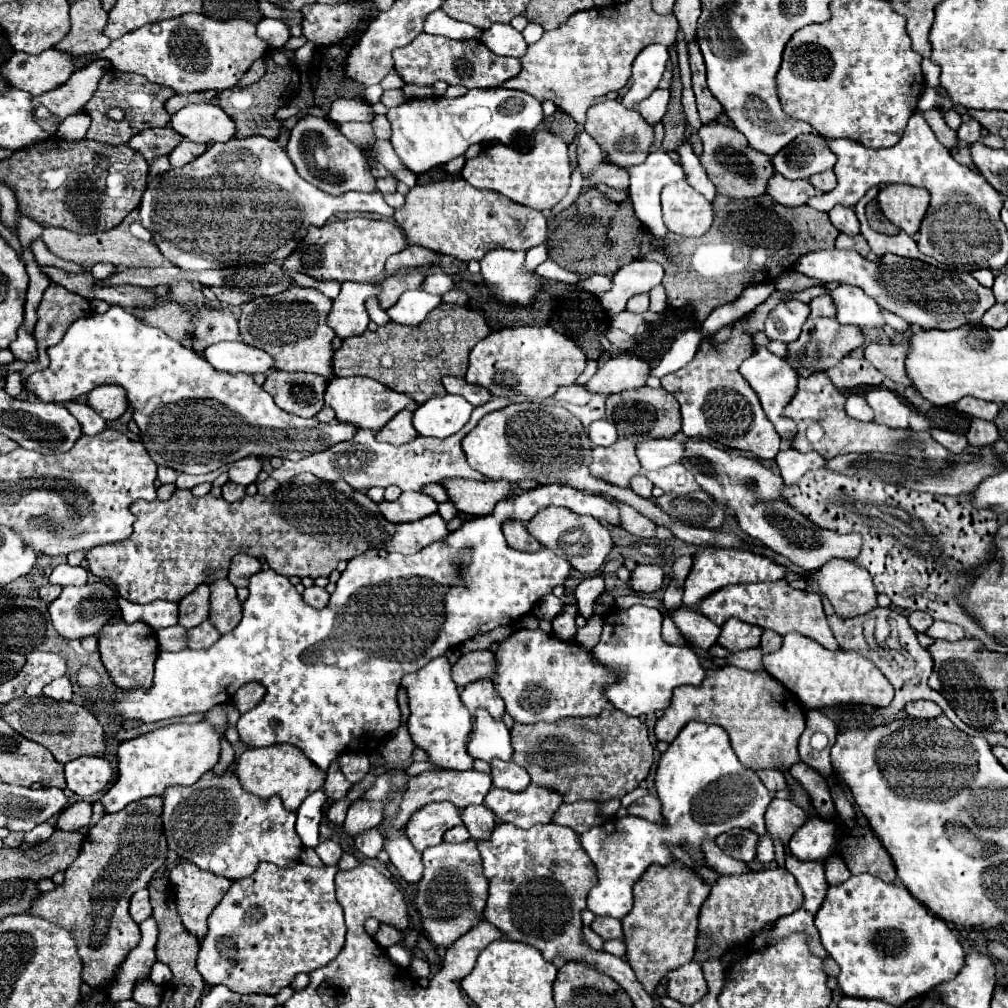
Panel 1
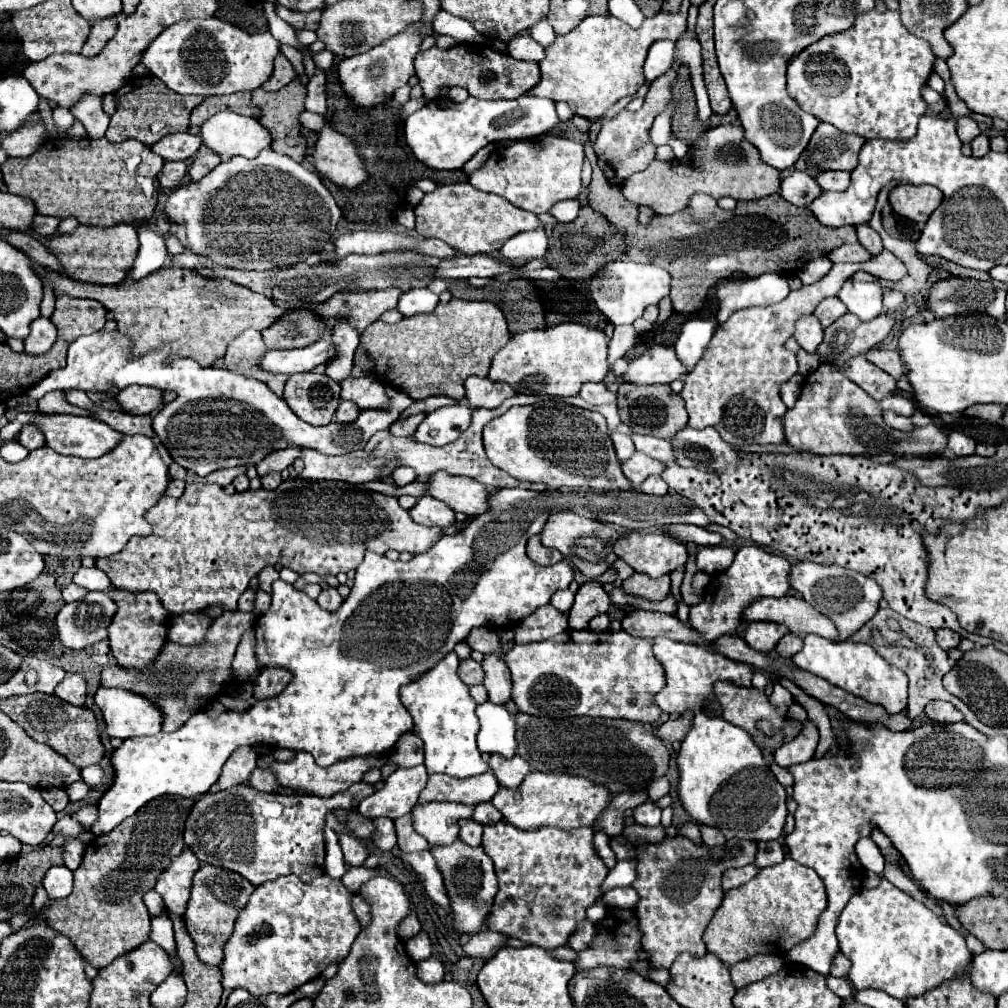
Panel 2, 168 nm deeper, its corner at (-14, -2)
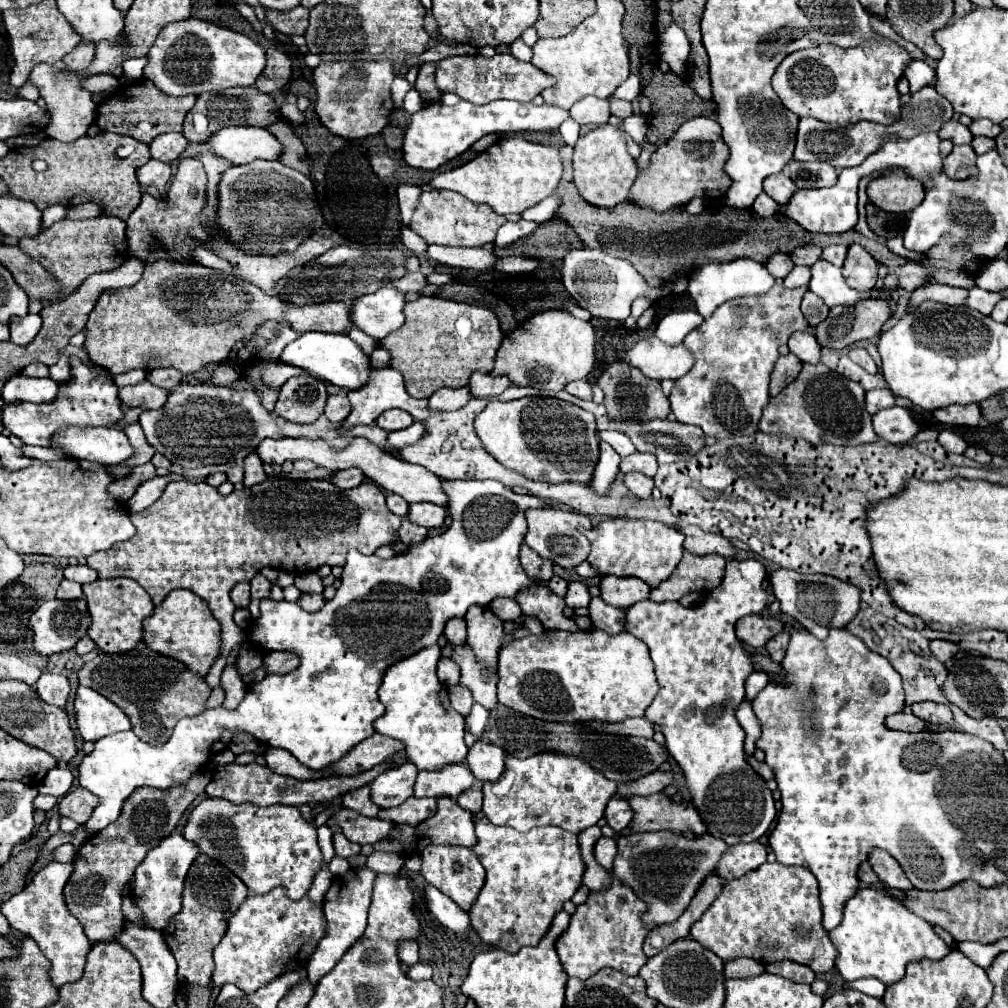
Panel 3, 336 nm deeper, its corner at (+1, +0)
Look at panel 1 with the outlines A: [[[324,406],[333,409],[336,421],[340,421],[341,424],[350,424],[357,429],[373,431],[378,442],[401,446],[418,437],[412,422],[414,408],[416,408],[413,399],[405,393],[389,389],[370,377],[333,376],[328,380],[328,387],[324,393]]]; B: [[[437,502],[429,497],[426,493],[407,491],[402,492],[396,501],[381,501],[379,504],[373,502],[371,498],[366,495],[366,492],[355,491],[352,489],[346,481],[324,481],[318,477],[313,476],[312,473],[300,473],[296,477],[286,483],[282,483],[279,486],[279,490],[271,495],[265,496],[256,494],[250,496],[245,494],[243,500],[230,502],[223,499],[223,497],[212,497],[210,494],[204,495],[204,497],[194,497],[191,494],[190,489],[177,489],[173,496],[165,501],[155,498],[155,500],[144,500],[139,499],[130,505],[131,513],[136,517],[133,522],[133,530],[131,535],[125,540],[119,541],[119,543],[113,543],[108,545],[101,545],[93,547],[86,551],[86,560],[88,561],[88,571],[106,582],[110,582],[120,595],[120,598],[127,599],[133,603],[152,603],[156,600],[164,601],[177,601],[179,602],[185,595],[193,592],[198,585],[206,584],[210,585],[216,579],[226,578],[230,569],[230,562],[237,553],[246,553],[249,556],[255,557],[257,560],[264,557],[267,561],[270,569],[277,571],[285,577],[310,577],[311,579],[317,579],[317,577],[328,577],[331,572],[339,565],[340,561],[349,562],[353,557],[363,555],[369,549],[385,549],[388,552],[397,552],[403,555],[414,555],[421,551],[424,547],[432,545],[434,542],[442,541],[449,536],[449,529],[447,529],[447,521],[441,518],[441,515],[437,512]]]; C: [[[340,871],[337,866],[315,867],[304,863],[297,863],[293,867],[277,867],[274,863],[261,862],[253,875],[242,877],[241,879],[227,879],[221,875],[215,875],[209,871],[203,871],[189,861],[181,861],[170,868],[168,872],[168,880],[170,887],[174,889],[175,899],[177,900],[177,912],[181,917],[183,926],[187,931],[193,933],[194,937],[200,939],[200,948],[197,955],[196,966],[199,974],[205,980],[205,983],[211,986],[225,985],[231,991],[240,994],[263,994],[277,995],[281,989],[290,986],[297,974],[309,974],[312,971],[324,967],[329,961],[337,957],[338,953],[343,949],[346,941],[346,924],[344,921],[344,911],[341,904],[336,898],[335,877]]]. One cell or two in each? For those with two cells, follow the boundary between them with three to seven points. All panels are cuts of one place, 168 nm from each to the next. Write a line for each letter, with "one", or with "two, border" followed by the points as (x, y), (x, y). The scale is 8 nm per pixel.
A: two, border (413, 410), (409, 407), (402, 408), (381, 428), (374, 432)
B: two, border (378, 504), (379, 513), (390, 522), (396, 523), (410, 522), (436, 512)
C: two, border (232, 880), (222, 898), (210, 911), (207, 917), (207, 931), (201, 940)

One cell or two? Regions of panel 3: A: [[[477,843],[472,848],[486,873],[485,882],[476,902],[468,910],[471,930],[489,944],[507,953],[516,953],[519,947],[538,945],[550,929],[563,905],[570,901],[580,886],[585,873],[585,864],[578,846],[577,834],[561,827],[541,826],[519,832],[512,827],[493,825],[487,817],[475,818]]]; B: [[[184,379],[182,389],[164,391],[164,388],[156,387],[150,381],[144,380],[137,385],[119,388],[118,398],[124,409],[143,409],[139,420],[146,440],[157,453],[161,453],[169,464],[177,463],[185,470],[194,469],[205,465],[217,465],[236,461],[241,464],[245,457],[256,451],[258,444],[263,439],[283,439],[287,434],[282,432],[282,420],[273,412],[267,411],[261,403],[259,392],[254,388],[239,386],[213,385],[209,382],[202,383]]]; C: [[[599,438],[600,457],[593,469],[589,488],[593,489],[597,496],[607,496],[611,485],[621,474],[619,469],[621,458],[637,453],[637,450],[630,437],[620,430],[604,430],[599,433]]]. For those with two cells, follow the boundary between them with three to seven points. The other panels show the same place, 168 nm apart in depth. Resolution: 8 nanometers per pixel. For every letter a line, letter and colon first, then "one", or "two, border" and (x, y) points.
A: one
B: two, border (169, 392), (165, 402), (159, 408), (143, 410)
C: two, border (600, 440), (607, 442), (620, 458)

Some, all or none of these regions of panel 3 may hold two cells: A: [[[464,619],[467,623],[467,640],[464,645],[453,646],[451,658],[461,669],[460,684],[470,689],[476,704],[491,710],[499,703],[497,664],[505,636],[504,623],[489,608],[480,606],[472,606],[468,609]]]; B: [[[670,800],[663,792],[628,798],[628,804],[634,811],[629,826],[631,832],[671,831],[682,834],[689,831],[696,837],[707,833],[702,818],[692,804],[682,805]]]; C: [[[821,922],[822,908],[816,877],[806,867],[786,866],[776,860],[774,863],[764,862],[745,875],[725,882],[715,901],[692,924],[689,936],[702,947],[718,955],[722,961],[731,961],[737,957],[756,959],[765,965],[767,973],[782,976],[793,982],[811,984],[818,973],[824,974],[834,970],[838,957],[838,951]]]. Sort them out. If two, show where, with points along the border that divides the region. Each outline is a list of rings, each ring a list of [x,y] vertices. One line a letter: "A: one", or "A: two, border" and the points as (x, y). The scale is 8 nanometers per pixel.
A: two, border (465, 644), (471, 650), (474, 659), (482, 667), (496, 670)
B: one
C: two, border (765, 965), (768, 962), (778, 960), (795, 960), (807, 965), (816, 974)

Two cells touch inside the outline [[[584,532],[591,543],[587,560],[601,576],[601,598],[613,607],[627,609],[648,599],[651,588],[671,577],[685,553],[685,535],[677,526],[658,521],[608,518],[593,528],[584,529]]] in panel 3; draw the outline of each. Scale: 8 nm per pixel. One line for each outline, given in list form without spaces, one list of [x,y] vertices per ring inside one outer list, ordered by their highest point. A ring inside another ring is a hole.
[[[608,518],[593,528],[584,529],[590,540],[591,551],[588,562],[598,570],[600,576],[634,577],[641,579],[651,588],[668,580],[680,563],[685,549],[685,535],[677,526],[638,518]]]
[[[601,576],[599,587],[601,598],[605,603],[625,609],[648,599],[651,593],[649,585],[634,577]]]

